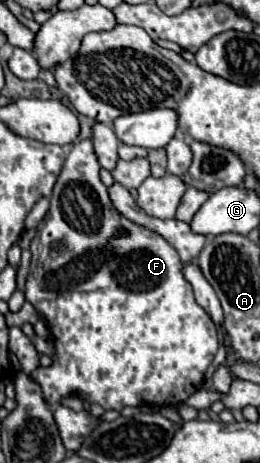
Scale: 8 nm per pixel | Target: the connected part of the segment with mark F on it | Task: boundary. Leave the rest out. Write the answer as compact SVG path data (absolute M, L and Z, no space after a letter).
M92 140L76 142L72 146L72 150L70 150L70 154L64 162L64 170L60 172L58 182L52 190L50 210L48 210L46 218L37 227L37 231L40 231L40 233L36 234L29 247L34 256L32 256L32 264L30 264L30 272L28 272L28 280L26 280L26 300L30 304L34 304L40 318L46 320L52 342L54 342L52 364L48 368L36 368L30 374L30 378L42 388L44 400L50 406L60 404L68 396L80 396L82 400L86 400L90 404L100 404L104 410L118 410L118 412L126 406L142 406L142 404L176 406L178 402L184 402L188 396L192 396L194 392L198 392L202 388L206 368L210 366L210 362L214 360L214 354L218 350L216 326L214 326L212 318L208 316L208 312L204 312L204 308L200 308L200 304L196 304L196 300L192 296L192 288L188 288L188 282L184 280L184 276L180 272L182 260L180 260L178 252L160 234L148 232L148 228L140 228L138 224L132 224L130 220L120 216L112 208L106 186L100 182L98 172L100 172L100 164L98 164Z

